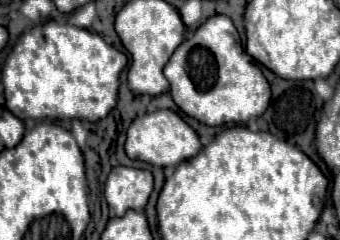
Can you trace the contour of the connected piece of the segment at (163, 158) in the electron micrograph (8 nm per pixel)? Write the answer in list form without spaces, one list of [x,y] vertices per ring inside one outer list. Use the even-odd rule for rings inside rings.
[[[155,110],[151,114],[145,114],[143,118],[135,118],[127,128],[125,154],[131,160],[141,160],[165,168],[165,166],[177,166],[183,160],[193,158],[199,150],[201,150],[201,142],[195,130],[173,110]]]

